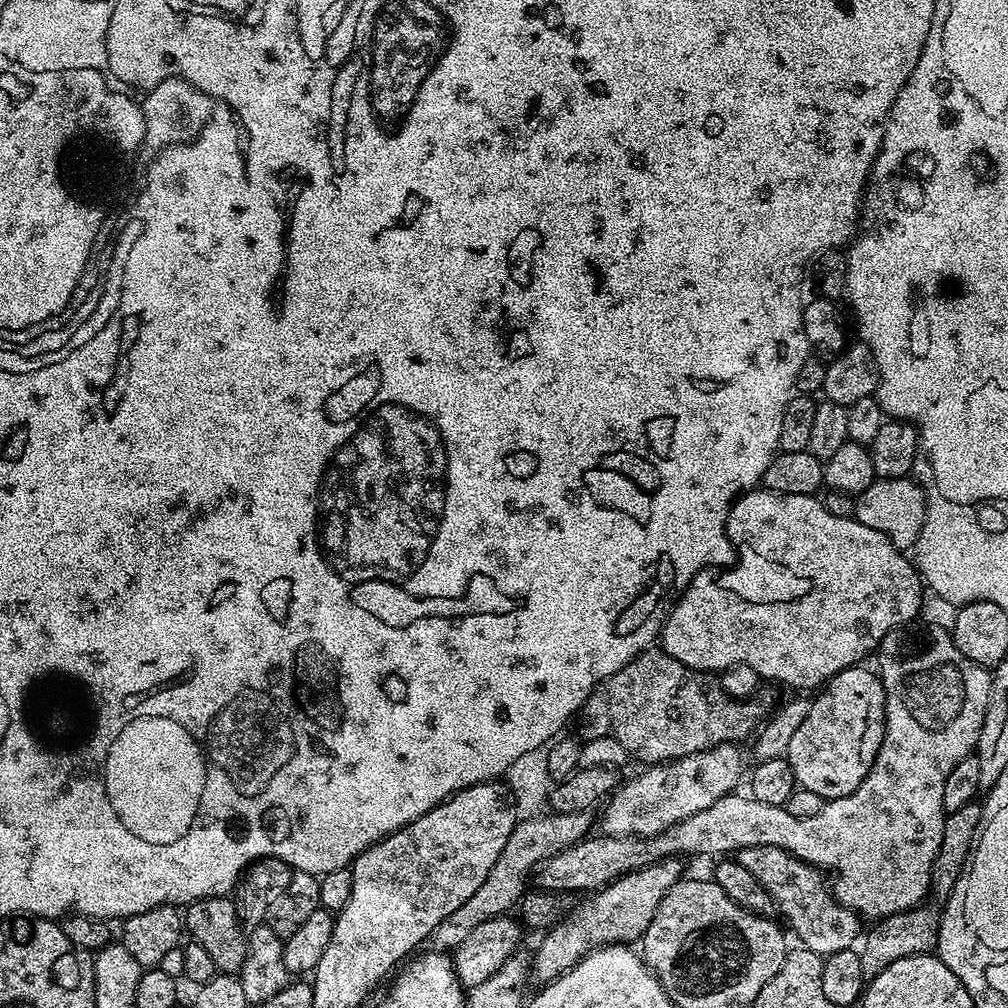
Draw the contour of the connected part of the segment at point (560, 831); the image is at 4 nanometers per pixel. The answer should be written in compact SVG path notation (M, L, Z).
M584 810L575 812L552 812L539 814L532 820L521 820L506 842L506 850L498 854L498 862L494 862L494 870L486 874L486 882L474 890L471 898L466 898L454 914L442 918L439 926L429 934L426 944L432 950L454 950L474 930L474 926L482 926L482 922L490 922L490 918L511 913L519 905L525 895L524 887L530 884L530 877L537 867L558 854L571 844L578 844L589 835L588 827L594 824L589 813Z

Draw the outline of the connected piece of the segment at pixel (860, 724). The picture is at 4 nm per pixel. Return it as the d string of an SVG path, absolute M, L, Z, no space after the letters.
M857 666L842 670L823 685L820 697L815 697L810 706L810 714L806 714L806 722L798 726L794 738L788 747L786 757L790 770L794 770L794 778L799 787L814 790L823 800L830 801L842 798L846 794L854 794L858 786L870 774L870 766L878 758L878 750L884 737L884 715L886 714L886 698L879 675L865 666Z

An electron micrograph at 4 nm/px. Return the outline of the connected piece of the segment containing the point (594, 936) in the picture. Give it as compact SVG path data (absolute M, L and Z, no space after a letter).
M676 858L659 860L658 863L640 868L637 872L620 876L605 888L581 899L584 901L565 920L557 919L545 931L549 932L541 938L540 945L536 948L536 957L533 955L530 960L531 975L537 976L540 982L555 980L597 948L617 942L639 941L650 926L662 898L666 898L666 890L670 890L670 886L674 886L685 875L680 864L683 863Z

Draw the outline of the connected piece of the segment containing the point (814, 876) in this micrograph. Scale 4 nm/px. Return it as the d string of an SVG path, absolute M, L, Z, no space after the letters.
M750 846L741 848L738 859L750 874L772 896L772 903L788 919L787 927L796 931L801 945L815 948L821 956L834 954L837 950L846 950L861 939L861 917L840 904L832 895L829 885L824 884L821 869L807 864L806 861L792 856L778 846Z

